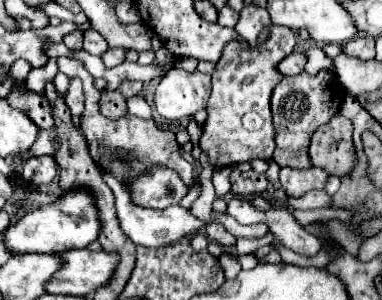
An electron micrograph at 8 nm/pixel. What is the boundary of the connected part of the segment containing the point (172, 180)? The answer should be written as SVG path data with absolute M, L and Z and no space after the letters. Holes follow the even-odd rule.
M153 166L141 176L135 176L127 184L131 202L143 208L163 210L171 204L179 204L181 198L189 192L189 186L177 176L177 172L169 172L169 168ZM167 184L173 186L173 194L167 192Z

